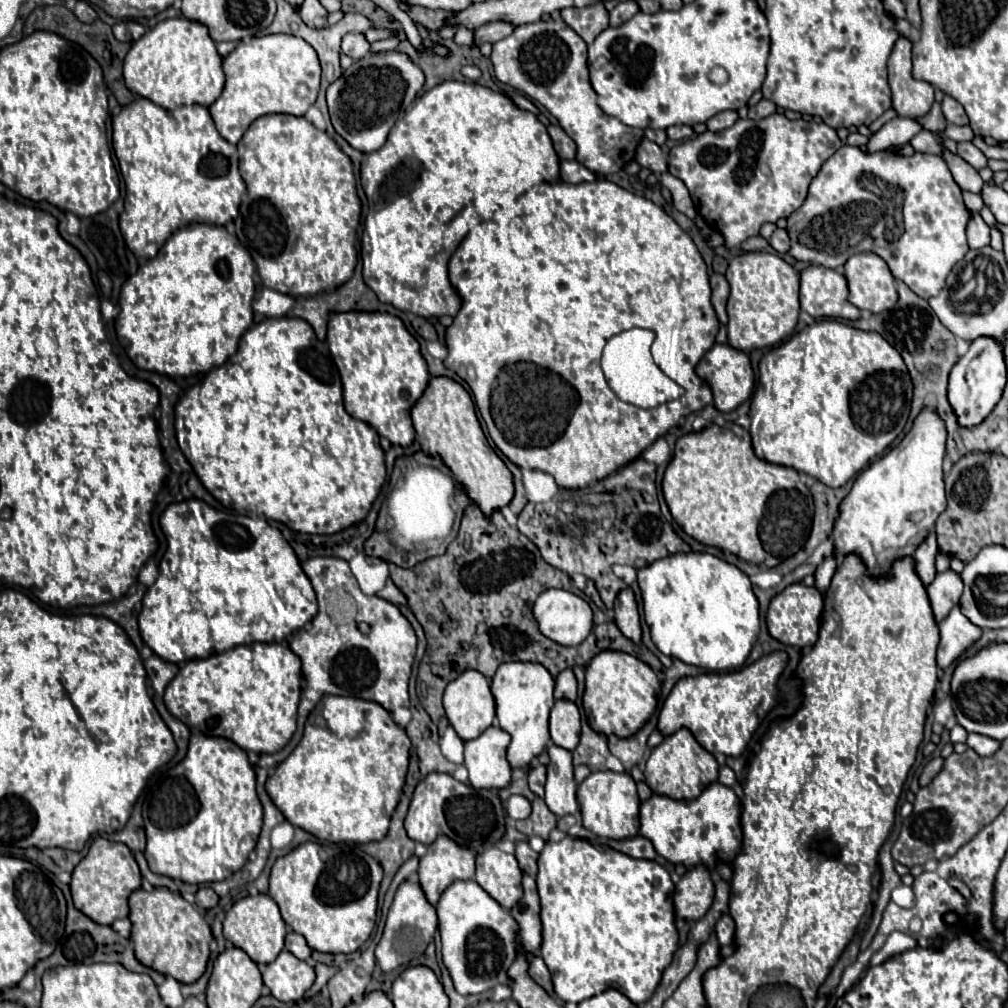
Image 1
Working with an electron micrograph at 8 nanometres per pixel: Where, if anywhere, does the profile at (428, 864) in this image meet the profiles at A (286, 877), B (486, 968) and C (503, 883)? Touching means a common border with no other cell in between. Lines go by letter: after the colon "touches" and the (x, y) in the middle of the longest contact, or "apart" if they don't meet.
A: apart
B: touches (450, 885)
C: touches (475, 866)

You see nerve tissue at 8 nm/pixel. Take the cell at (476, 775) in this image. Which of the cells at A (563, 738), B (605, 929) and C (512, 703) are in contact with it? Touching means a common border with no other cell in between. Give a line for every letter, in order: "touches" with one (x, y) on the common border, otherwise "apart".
A: apart
B: apart
C: touches (508, 745)

